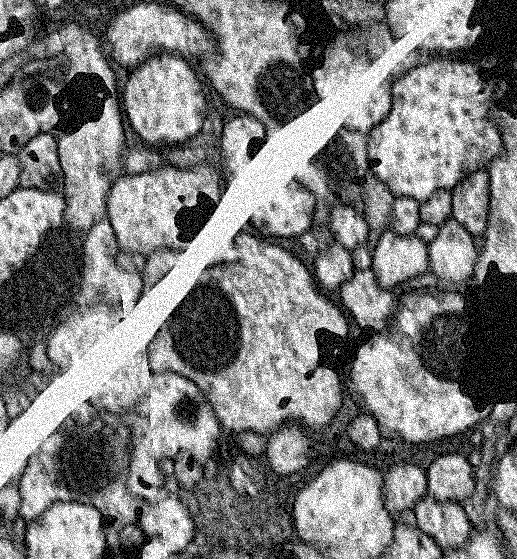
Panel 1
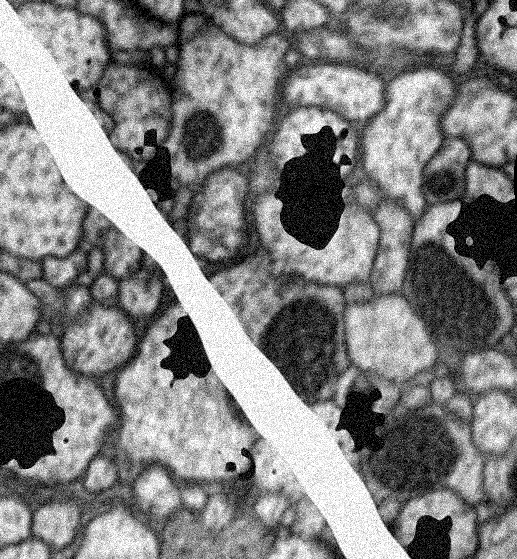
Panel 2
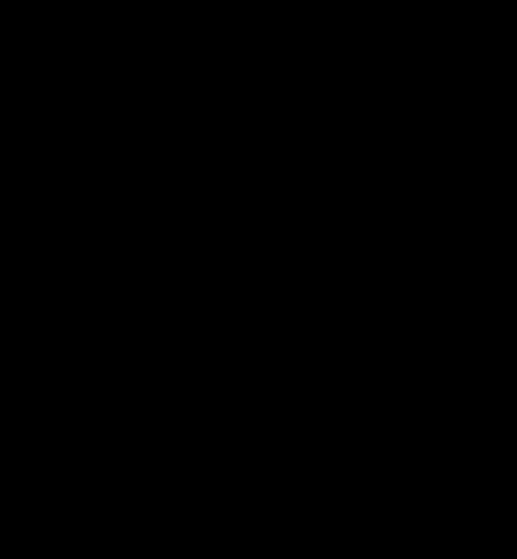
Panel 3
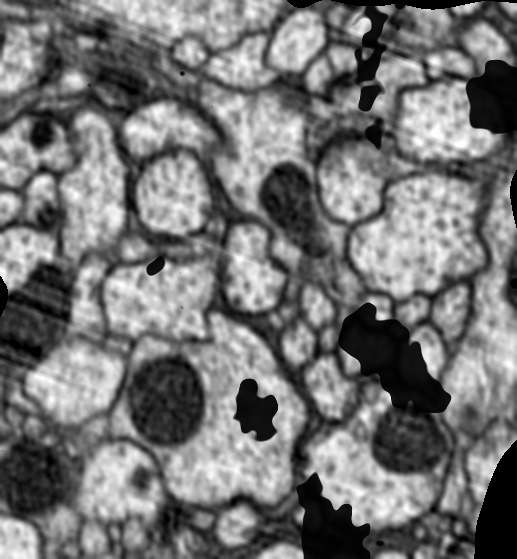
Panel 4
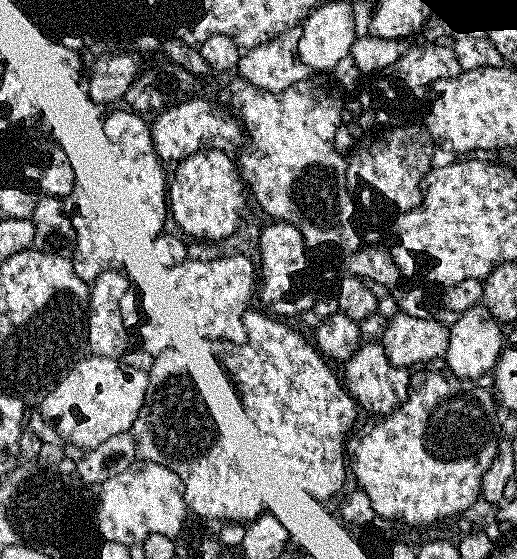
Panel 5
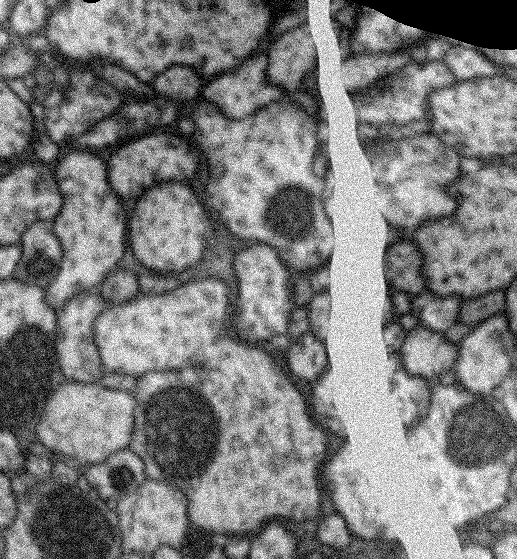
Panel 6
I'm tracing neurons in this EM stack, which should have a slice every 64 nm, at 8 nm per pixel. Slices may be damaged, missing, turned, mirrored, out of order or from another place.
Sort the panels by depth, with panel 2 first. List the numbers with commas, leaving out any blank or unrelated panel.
2, 6, 5, 4, 1

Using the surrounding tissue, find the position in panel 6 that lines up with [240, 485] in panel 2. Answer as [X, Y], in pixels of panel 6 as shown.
[195, 535]

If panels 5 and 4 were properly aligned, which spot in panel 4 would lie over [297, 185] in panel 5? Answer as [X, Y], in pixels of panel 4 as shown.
[268, 183]

